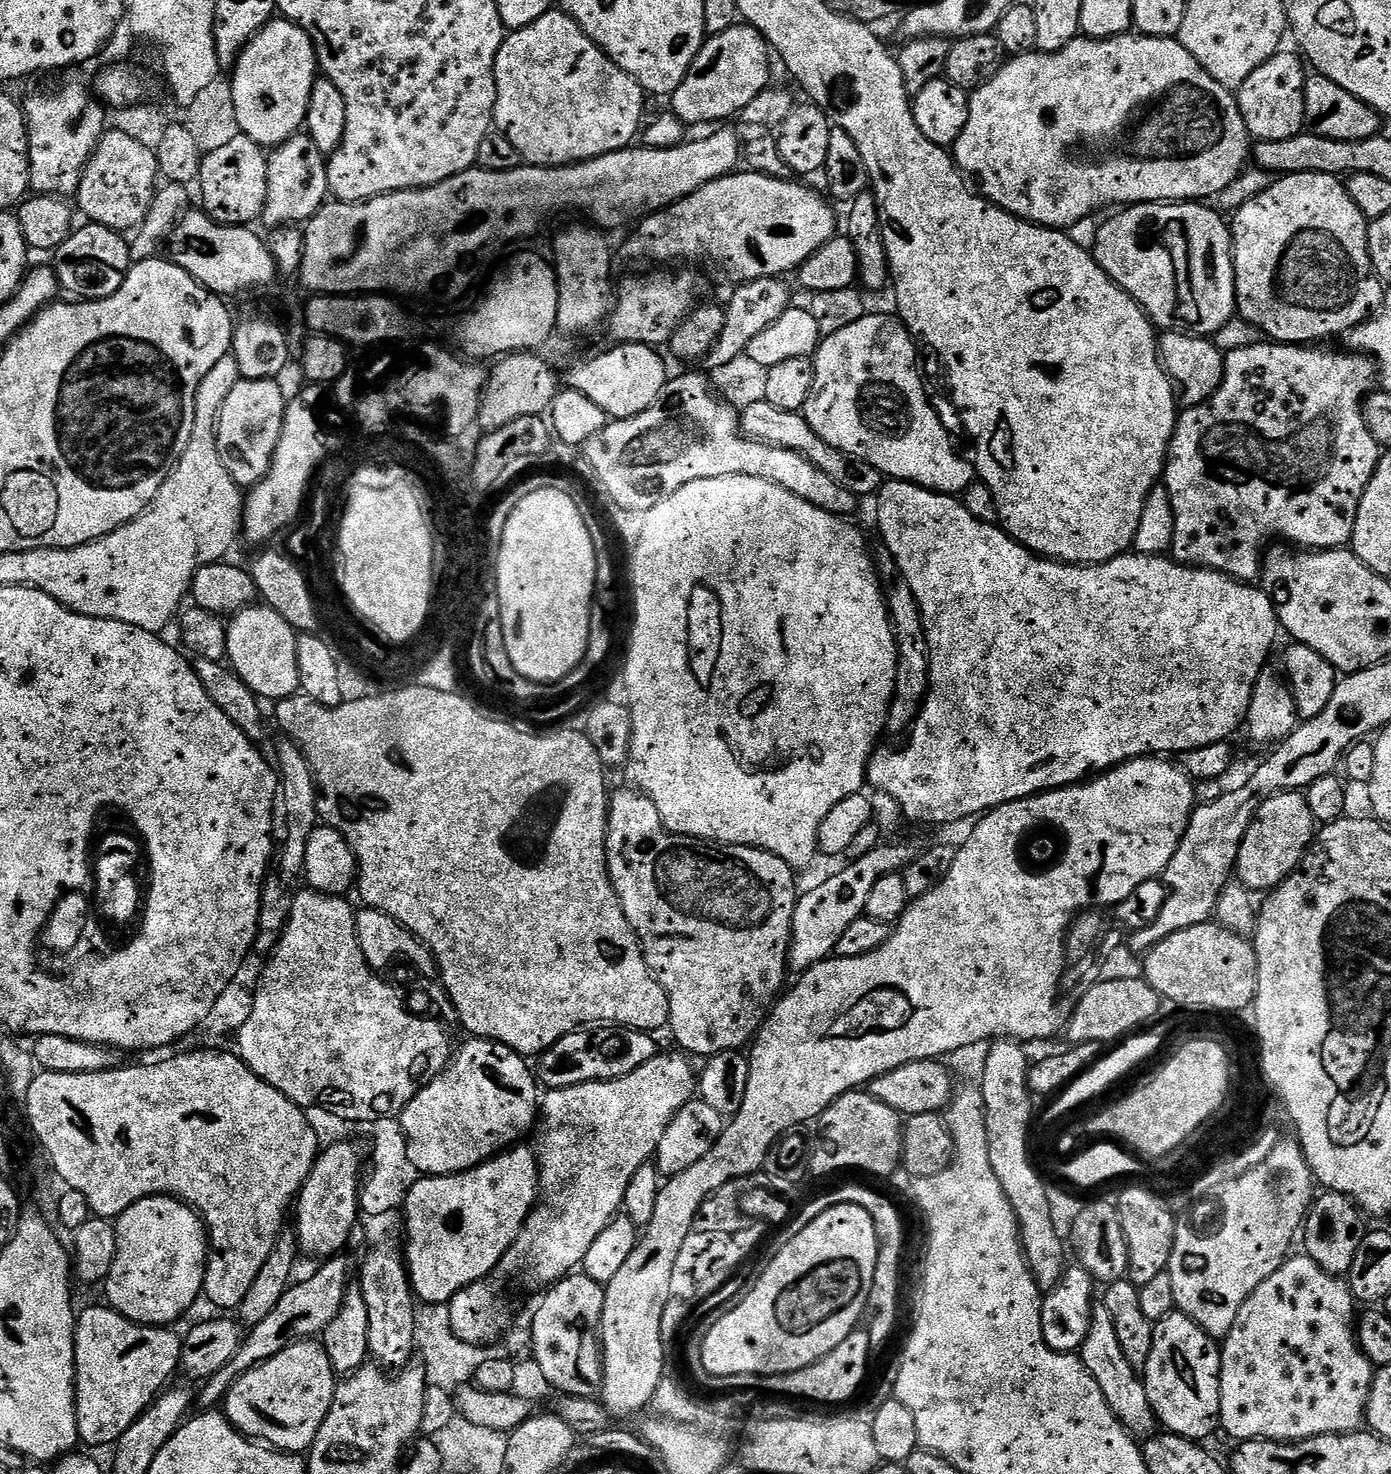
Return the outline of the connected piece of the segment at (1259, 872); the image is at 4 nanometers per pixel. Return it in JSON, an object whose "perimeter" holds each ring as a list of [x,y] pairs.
{"perimeter":[[[1303,791],[1280,792],[1270,797],[1252,819],[1250,830],[1238,850],[1234,876],[1243,887],[1256,894],[1279,888],[1280,883],[1303,862],[1318,831],[1314,814],[1310,814],[1307,795]]]}

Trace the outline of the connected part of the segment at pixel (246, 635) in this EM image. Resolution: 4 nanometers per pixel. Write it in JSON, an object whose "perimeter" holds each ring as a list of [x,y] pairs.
{"perimeter":[[[249,606],[231,617],[227,625],[227,663],[256,697],[264,702],[275,702],[300,692],[298,633],[286,618],[282,618],[282,614],[267,606]]]}

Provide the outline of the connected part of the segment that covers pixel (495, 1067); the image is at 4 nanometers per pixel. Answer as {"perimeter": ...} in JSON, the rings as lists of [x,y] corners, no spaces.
{"perimeter":[[[472,1038],[464,1049],[455,1053],[454,1059],[444,1069],[442,1075],[434,1078],[399,1115],[408,1147],[409,1162],[425,1177],[456,1176],[471,1168],[484,1164],[493,1156],[513,1147],[538,1120],[538,1105],[541,1093],[536,1093],[538,1080],[528,1069],[529,1061],[518,1055],[512,1048],[498,1044],[494,1040]]]}

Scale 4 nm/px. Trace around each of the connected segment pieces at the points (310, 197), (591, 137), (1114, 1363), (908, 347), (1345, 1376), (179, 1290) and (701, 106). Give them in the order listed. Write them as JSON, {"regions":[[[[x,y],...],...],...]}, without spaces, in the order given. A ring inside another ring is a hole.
{"regions":[[[[297,134],[275,145],[267,153],[267,157],[268,189],[262,224],[265,224],[265,229],[268,230],[284,225],[303,225],[315,216],[316,211],[330,196],[325,153],[320,152],[318,146],[314,146],[314,142],[306,134]]],[[[563,10],[547,12],[542,14],[542,18],[538,18],[538,22],[530,22],[530,26],[522,26],[509,31],[498,50],[498,58],[494,62],[492,73],[496,83],[496,101],[494,102],[494,114],[492,115],[495,131],[502,133],[506,138],[510,138],[510,142],[514,145],[514,150],[518,150],[521,161],[525,165],[538,168],[563,168],[569,164],[581,164],[584,160],[593,160],[599,156],[605,156],[611,152],[627,148],[635,141],[632,140],[635,136],[637,139],[641,135],[642,125],[646,120],[646,115],[644,116],[644,99],[646,99],[644,87],[634,78],[630,78],[630,74],[626,74],[626,70],[622,70],[622,66],[615,64],[584,33],[582,26],[578,26],[575,18],[569,16]]],[[[1103,1302],[1092,1305],[1090,1330],[1078,1355],[1086,1370],[1090,1370],[1094,1382],[1098,1382],[1098,1387],[1106,1398],[1106,1406],[1110,1406],[1121,1426],[1137,1438],[1151,1437],[1157,1431],[1158,1421],[1150,1406],[1150,1398],[1146,1398],[1143,1379],[1134,1370],[1134,1366],[1126,1362],[1126,1354],[1118,1343],[1118,1334],[1114,1330],[1114,1321],[1110,1319],[1110,1310],[1106,1310]]],[[[864,315],[858,318],[858,322],[838,330],[838,334],[830,334],[823,337],[820,341],[820,348],[816,351],[814,363],[816,373],[814,374],[814,386],[810,390],[810,398],[804,403],[802,415],[806,422],[810,422],[810,426],[814,430],[814,434],[818,434],[818,438],[822,438],[822,442],[830,442],[830,446],[834,446],[838,450],[842,450],[848,456],[858,458],[862,462],[866,462],[870,466],[874,466],[888,480],[905,480],[911,484],[917,484],[919,488],[928,488],[932,492],[942,492],[945,496],[959,497],[971,484],[977,483],[978,473],[975,463],[971,459],[963,460],[956,453],[956,448],[952,445],[952,436],[948,433],[946,425],[940,421],[940,416],[936,413],[934,405],[928,401],[928,392],[924,389],[924,380],[920,377],[920,368],[916,365],[916,348],[917,341],[914,339],[903,320],[893,316],[870,316]]],[[[1306,1254],[1293,1255],[1238,1310],[1238,1318],[1230,1330],[1230,1334],[1223,1337],[1220,1350],[1220,1428],[1228,1436],[1233,1436],[1236,1442],[1246,1440],[1278,1440],[1281,1442],[1295,1442],[1309,1440],[1315,1436],[1345,1436],[1348,1432],[1358,1432],[1365,1427],[1368,1414],[1368,1399],[1372,1389],[1374,1365],[1362,1351],[1354,1331],[1354,1316],[1352,1320],[1352,1304],[1354,1297],[1347,1279],[1332,1276],[1318,1262],[1314,1262]]],[[[151,1196],[134,1202],[115,1221],[118,1234],[118,1254],[106,1281],[107,1303],[115,1312],[122,1313],[135,1324],[149,1326],[172,1326],[179,1316],[184,1316],[192,1308],[196,1299],[201,1299],[204,1290],[204,1275],[208,1269],[210,1241],[208,1229],[200,1221],[195,1208],[189,1208],[183,1200],[175,1196]]],[[[738,22],[722,34],[708,36],[682,86],[674,90],[670,97],[670,110],[685,126],[692,124],[712,124],[728,122],[731,116],[739,117],[758,94],[769,87],[772,76],[772,60],[767,40],[757,28]],[[769,56],[769,57],[768,57]],[[715,120],[720,120],[716,121]]]]}

